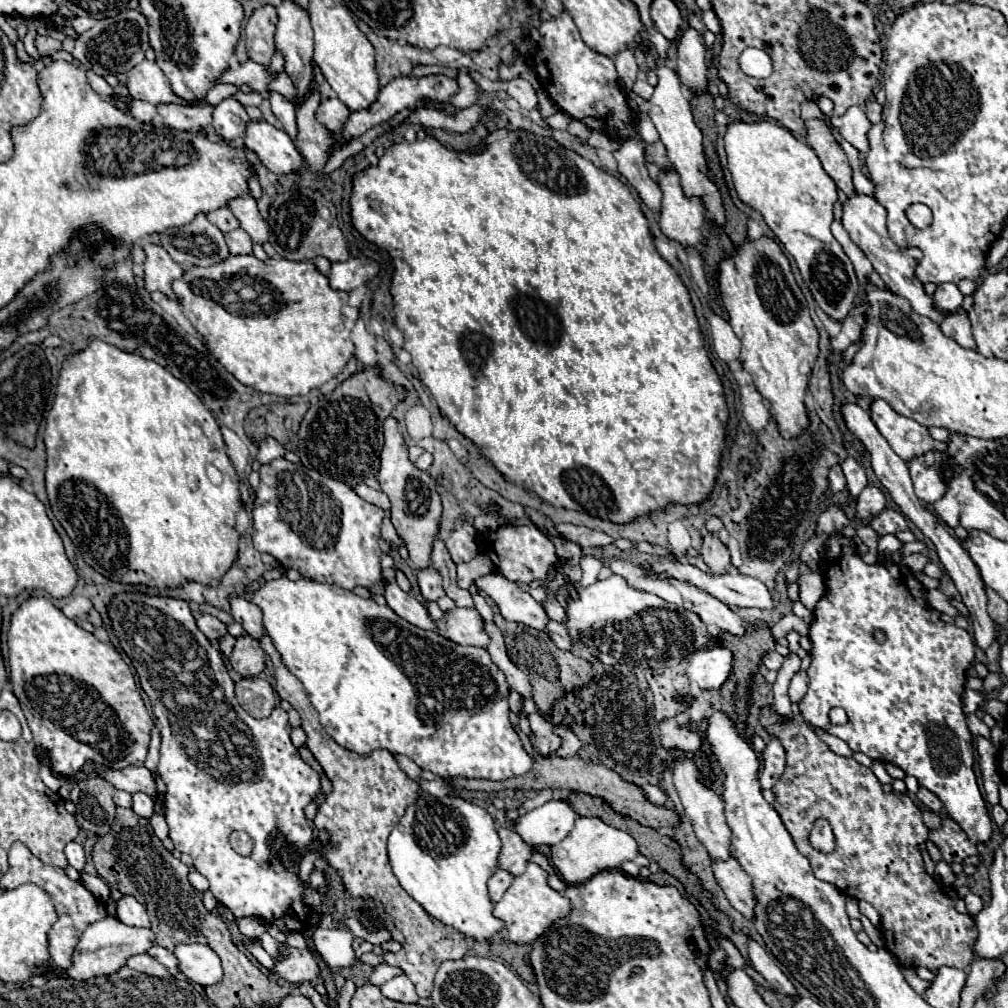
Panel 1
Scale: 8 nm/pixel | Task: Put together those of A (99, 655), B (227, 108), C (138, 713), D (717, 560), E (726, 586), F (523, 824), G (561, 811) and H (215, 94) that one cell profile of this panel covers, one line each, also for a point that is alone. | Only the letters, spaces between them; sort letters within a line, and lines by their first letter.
A C
B
D
E
F G
H

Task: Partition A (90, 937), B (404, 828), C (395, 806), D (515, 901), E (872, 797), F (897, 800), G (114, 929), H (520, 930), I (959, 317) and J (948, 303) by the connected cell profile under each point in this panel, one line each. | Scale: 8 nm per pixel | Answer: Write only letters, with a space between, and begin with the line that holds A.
A G
B
C
D H
E F
I
J

